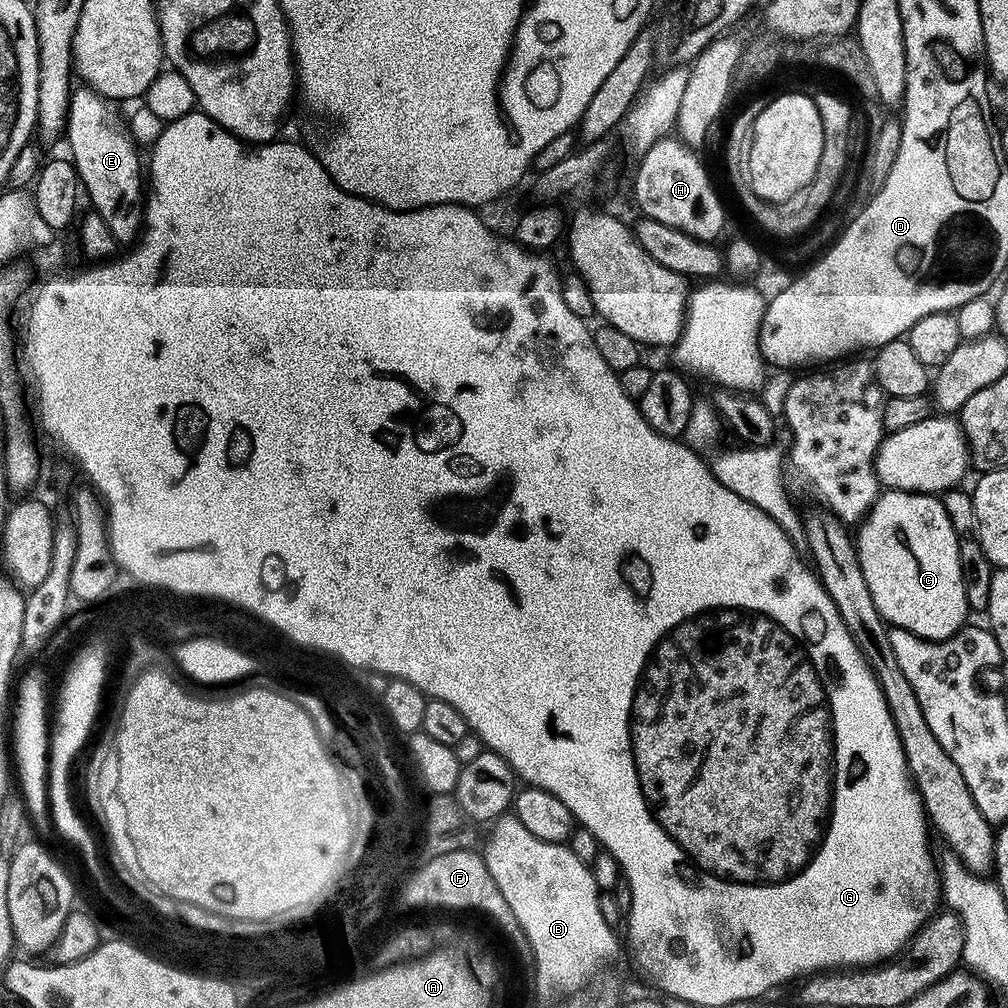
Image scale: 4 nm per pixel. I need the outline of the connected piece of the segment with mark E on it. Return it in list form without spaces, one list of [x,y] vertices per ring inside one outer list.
[[[77,87],[68,102],[66,137],[76,175],[80,177],[86,200],[88,196],[92,203],[91,211],[102,216],[117,245],[128,246],[142,231],[146,192],[142,187],[142,172],[140,176],[140,156],[136,153],[138,145],[125,121],[123,124],[112,108],[115,107],[92,88]]]

